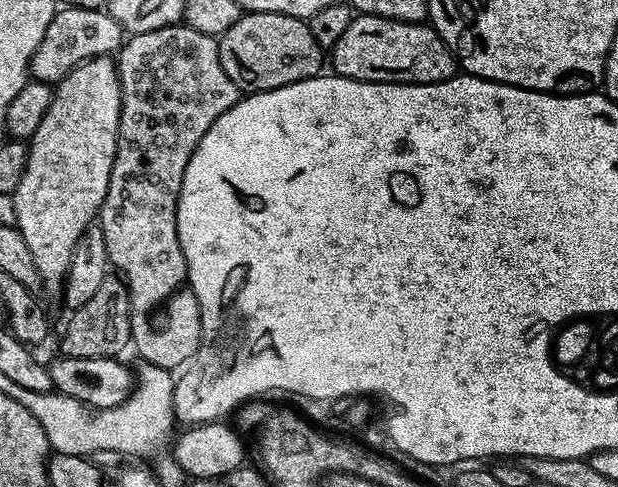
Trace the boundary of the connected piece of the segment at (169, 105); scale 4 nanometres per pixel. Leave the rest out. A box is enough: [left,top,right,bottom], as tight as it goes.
[99,22,239,370]

